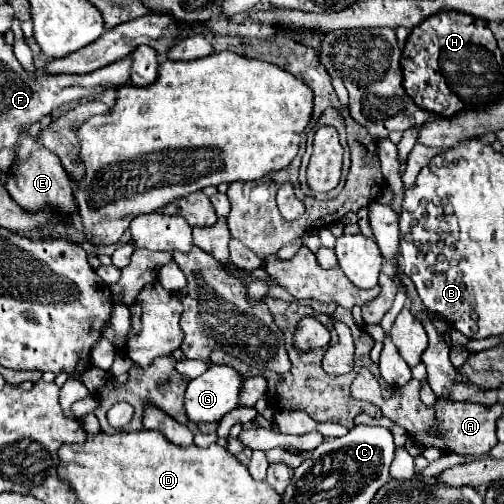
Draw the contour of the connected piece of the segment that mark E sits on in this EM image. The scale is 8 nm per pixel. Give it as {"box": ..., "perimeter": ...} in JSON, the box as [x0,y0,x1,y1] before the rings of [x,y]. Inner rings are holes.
{"box":[4,130,76,214],"perimeter":[[[20,130],[18,150],[12,162],[12,172],[6,174],[4,188],[14,198],[14,202],[18,202],[26,210],[40,210],[46,204],[54,204],[54,206],[60,206],[64,214],[76,212],[76,204],[72,196],[72,180],[68,172],[62,168],[60,158],[48,152],[42,144],[38,144],[38,138],[30,136],[28,130]]]}

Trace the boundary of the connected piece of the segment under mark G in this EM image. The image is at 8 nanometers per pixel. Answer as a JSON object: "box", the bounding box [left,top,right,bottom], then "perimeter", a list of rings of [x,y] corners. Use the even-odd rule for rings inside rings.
{"box":[186,364,244,424],"perimeter":[[[212,364],[202,376],[190,380],[186,388],[186,412],[196,424],[218,422],[224,414],[240,408],[244,378],[226,364]]]}

